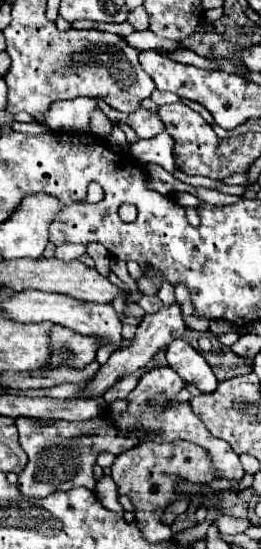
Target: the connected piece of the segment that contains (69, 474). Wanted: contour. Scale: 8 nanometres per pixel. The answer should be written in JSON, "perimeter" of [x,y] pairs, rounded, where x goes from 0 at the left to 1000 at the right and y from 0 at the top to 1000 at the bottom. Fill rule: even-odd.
{"perimeter":[[[598,670],[529,696],[529,707],[513,707],[490,721],[490,743],[467,754],[437,754],[421,743],[406,743],[375,761],[330,765],[330,769],[253,769],[253,765],[138,765],[138,761],[61,761],[61,776],[77,787],[77,809],[92,823],[107,827],[107,845],[92,860],[69,867],[69,893],[92,903],[115,907],[176,907],[184,900],[215,896],[222,889],[238,896],[276,889],[337,889],[360,893],[368,874],[352,867],[352,852],[368,845],[375,827],[421,823],[452,831],[460,823],[483,823],[559,801],[590,805],[674,805],[674,801],[720,801],[736,809],[759,809],[782,816],[812,838],[820,863],[835,871],[866,874],[927,874],[935,856],[912,838],[912,831],[889,823],[881,809],[820,798],[766,758],[736,750],[728,732],[690,732],[674,740],[644,743],[644,732],[674,725],[674,718],[713,703],[713,696],[651,670]],[[628,721],[636,736],[582,740],[582,725]],[[169,823],[184,831],[169,831]],[[222,827],[222,831],[215,831]]]}

